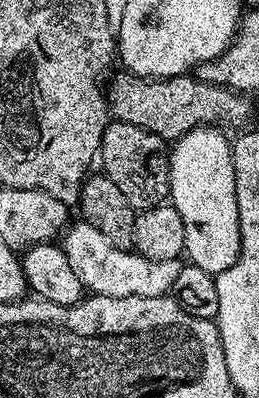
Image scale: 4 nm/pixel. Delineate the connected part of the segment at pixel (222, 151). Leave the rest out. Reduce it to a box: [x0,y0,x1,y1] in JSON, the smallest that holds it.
[168,125,240,275]

